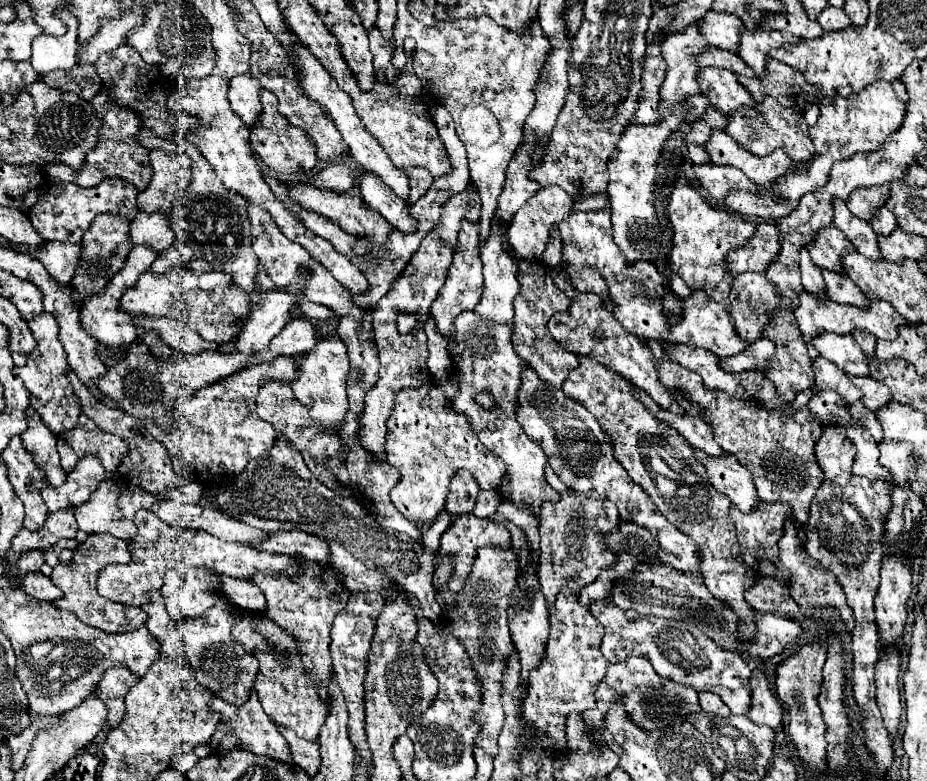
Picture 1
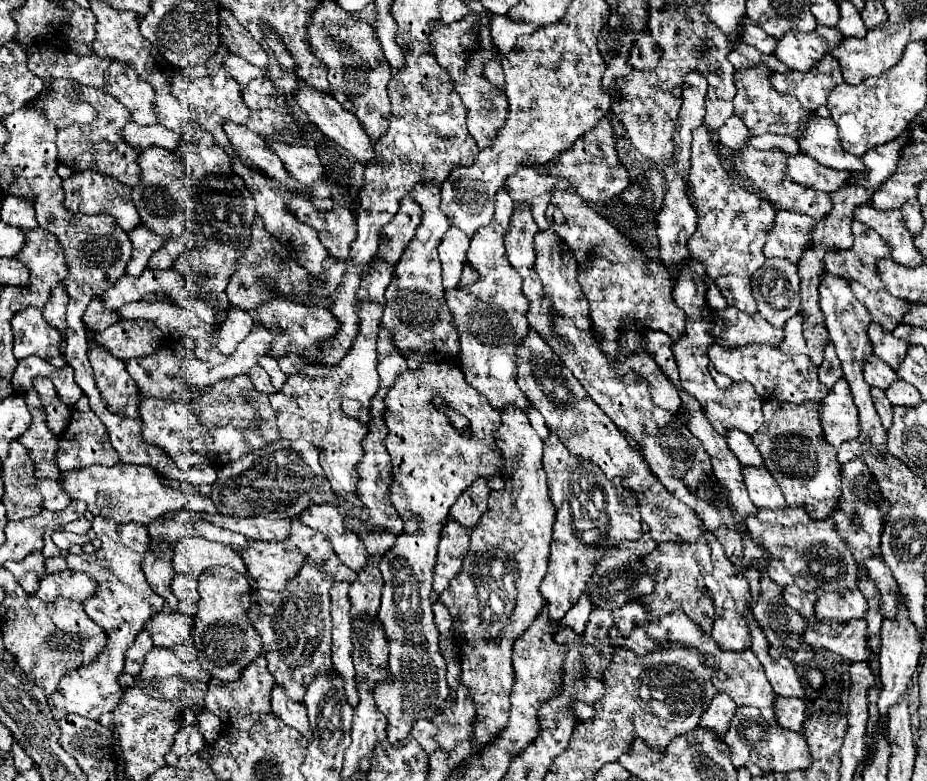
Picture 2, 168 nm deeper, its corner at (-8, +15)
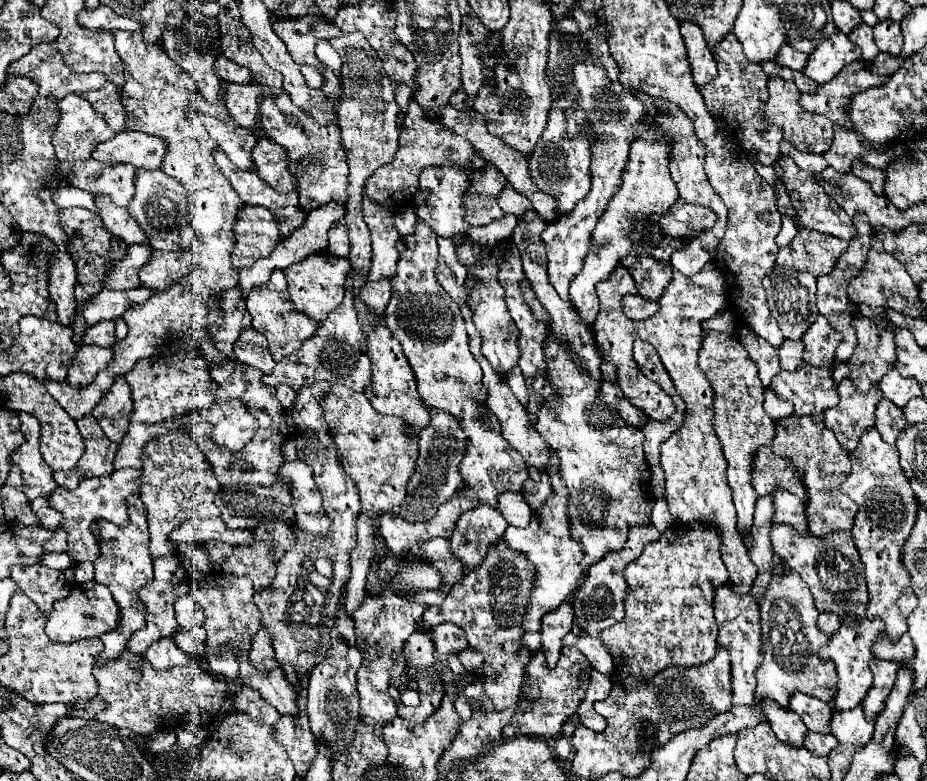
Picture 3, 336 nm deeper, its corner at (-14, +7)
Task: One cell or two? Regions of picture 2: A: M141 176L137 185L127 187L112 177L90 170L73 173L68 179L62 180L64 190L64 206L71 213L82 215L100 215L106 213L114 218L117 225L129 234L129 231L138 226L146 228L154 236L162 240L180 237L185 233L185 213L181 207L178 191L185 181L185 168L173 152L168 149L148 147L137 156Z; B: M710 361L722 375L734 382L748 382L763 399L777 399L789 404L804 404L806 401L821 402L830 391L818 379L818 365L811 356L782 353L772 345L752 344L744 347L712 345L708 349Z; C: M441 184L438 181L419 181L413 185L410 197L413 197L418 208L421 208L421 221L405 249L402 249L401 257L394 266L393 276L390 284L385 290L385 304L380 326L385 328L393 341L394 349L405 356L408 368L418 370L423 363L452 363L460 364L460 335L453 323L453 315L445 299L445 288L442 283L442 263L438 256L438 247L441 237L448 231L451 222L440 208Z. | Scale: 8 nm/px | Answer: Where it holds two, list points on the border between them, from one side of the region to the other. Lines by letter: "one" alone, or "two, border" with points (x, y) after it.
A: two, border (132, 188), (130, 197), (139, 217), (140, 225)
B: one
C: one

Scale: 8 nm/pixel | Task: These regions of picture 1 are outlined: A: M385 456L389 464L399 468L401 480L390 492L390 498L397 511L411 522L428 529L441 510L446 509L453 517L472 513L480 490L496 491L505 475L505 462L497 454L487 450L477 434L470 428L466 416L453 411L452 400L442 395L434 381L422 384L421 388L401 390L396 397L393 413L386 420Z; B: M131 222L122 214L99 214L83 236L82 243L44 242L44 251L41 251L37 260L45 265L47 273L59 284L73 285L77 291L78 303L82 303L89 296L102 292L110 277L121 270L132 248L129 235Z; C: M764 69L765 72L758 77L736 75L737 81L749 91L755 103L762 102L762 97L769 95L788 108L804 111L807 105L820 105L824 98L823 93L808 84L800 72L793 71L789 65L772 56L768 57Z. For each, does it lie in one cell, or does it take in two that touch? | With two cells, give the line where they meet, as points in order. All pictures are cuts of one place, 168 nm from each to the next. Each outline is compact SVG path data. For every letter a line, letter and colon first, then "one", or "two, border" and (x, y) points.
A: two, border (480, 489), (467, 470), (457, 470), (447, 484), (445, 508)
B: two, border (83, 242), (79, 266), (69, 283)
C: one

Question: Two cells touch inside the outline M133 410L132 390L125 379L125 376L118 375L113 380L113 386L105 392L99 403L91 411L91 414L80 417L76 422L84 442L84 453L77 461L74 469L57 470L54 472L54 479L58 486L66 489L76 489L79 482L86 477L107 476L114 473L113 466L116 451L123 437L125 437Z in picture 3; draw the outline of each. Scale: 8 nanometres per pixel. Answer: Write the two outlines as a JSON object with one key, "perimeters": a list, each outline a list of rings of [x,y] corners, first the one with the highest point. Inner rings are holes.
{"perimeters":[[[[118,375],[91,411],[105,435],[120,444],[125,437],[133,410],[132,390],[125,376]]],[[[93,414],[80,417],[76,425],[83,438],[84,453],[74,469],[54,472],[58,486],[72,490],[86,477],[112,475],[116,471],[113,463],[119,448],[116,441],[105,435]]]]}

